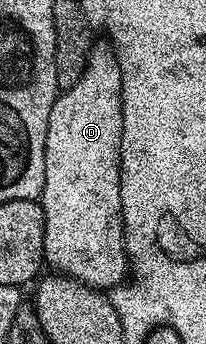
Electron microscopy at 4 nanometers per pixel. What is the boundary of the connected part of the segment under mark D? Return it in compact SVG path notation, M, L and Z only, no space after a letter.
M95 46L90 49L90 57L84 66L84 74L70 88L59 91L54 99L52 110L48 114L48 134L46 135L46 149L44 150L44 190L40 203L44 210L44 260L51 269L57 270L63 276L70 276L81 284L95 290L113 290L123 283L128 276L128 257L126 243L122 233L122 203L120 202L120 174L122 173L122 159L120 158L120 142L122 141L122 75L120 62L116 58L113 48L109 46Z

